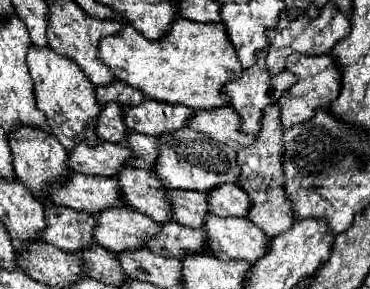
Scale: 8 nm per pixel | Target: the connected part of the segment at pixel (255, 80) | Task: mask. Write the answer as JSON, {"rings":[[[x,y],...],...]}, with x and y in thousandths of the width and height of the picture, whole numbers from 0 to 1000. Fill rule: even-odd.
{"rings":[[[703,201],[681,235],[670,235],[649,277],[616,284],[605,298],[605,325],[622,332],[622,367],[654,401],[659,415],[659,457],[665,464],[697,464],[703,457],[703,422],[708,422],[708,381],[730,360],[746,360],[757,346],[757,332],[789,304],[800,291],[800,263],[789,263],[789,249],[757,249],[757,256],[730,256],[719,242],[714,201]]]}

